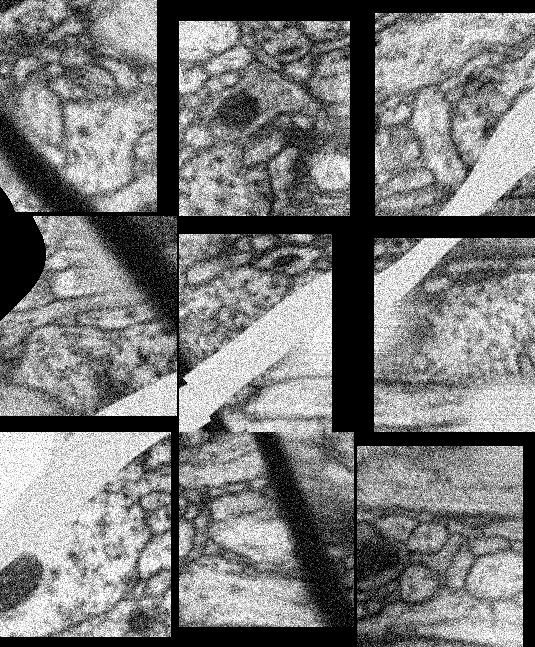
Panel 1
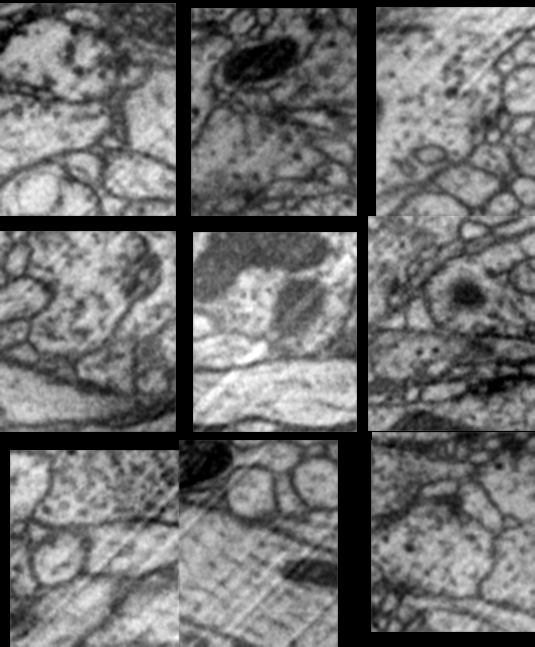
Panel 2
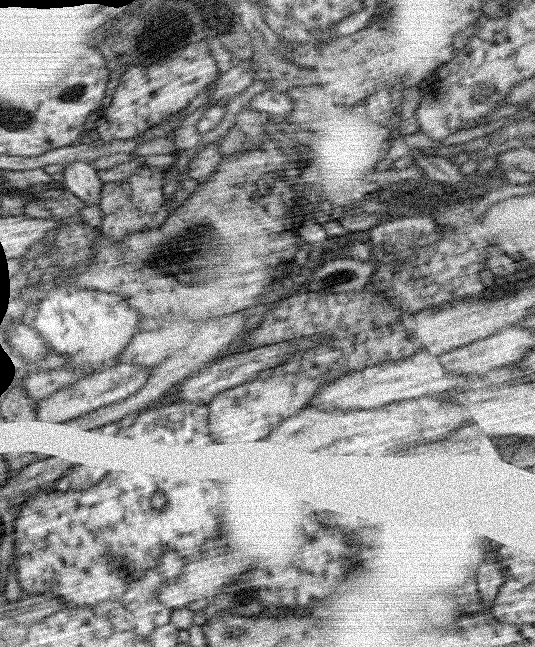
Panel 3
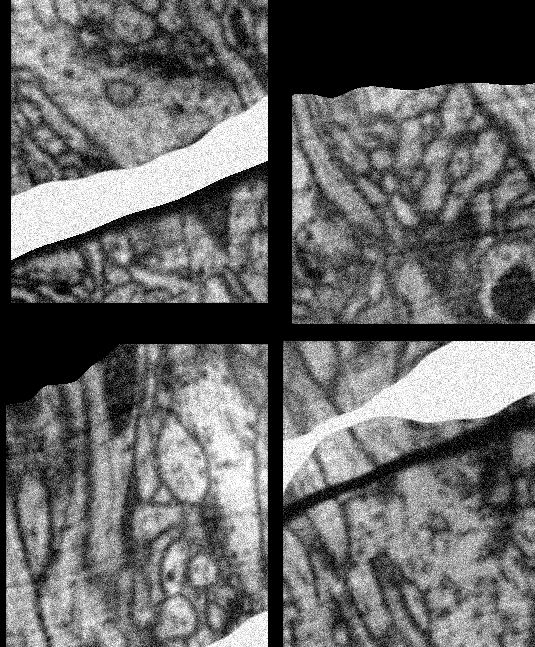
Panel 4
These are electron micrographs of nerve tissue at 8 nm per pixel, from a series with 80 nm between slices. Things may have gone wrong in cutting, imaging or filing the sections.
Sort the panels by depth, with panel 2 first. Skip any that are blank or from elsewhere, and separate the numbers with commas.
2, 1, 3, 4

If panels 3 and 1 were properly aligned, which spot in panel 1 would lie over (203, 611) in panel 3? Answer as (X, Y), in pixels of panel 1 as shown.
(221, 492)

